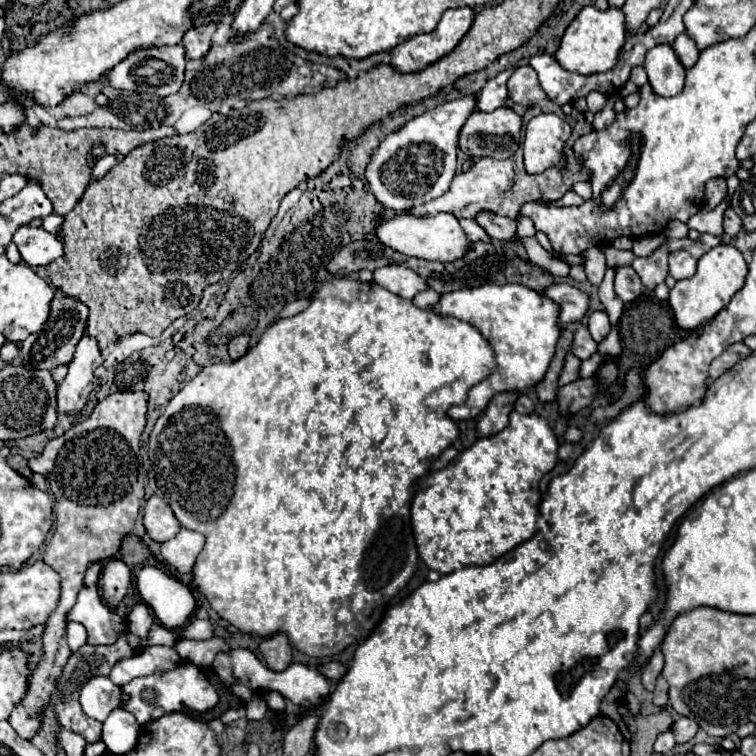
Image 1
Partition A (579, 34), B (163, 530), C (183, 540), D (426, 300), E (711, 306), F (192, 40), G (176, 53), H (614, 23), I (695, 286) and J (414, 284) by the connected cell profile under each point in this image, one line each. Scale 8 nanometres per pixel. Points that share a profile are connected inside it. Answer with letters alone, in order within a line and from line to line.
A H
B
C
D
E I
F
G
J

